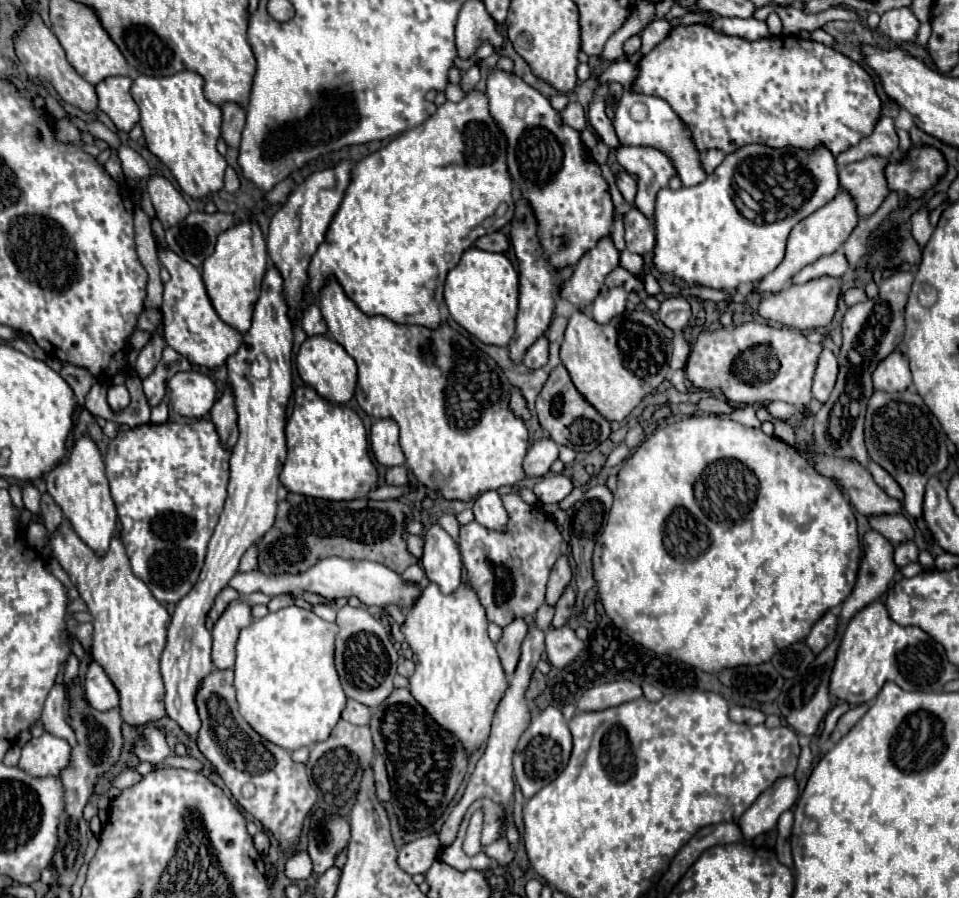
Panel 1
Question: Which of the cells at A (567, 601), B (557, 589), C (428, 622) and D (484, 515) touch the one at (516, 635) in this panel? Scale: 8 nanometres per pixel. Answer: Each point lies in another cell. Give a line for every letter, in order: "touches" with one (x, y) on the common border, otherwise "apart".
A: apart
B: apart
C: touches (500, 661)
D: apart

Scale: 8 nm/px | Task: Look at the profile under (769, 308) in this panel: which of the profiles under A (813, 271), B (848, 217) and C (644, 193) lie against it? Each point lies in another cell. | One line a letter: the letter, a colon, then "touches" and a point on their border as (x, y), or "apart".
A: touches (825, 275)
B: touches (777, 291)
C: apart

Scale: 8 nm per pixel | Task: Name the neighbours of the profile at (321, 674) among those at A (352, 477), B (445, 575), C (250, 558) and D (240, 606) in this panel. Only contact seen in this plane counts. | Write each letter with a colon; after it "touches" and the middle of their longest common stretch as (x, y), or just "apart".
A: apart
B: apart
C: apart
D: touches (238, 636)

